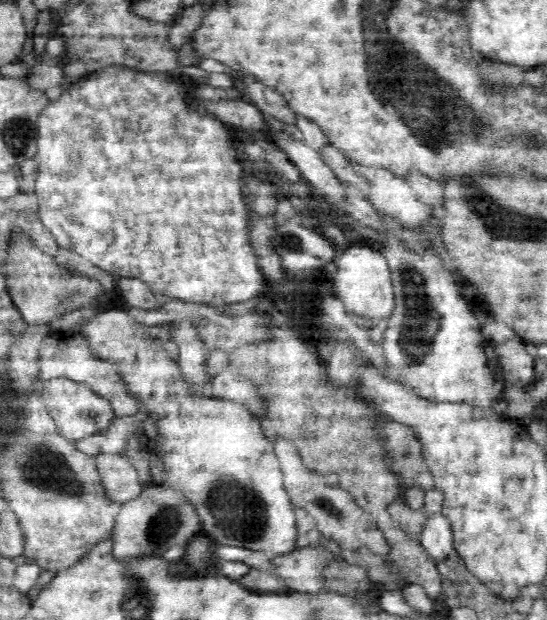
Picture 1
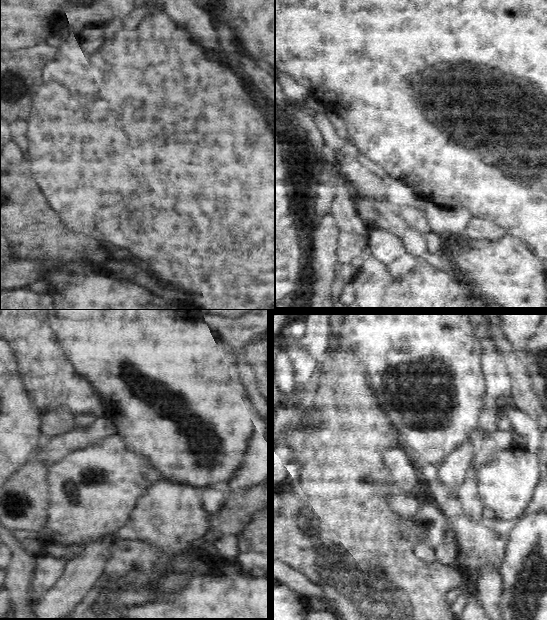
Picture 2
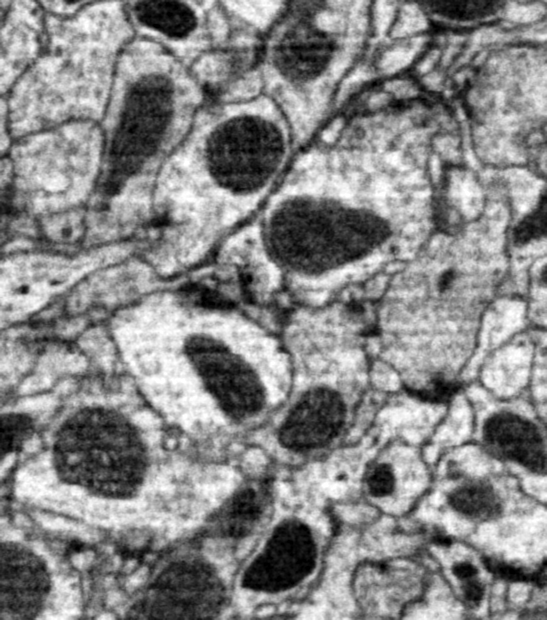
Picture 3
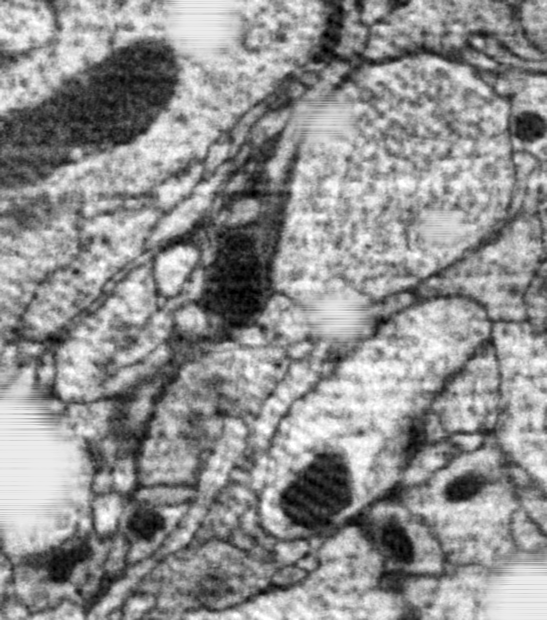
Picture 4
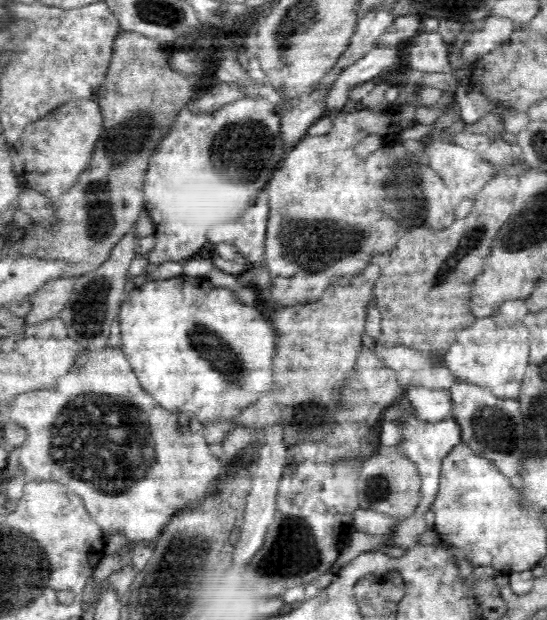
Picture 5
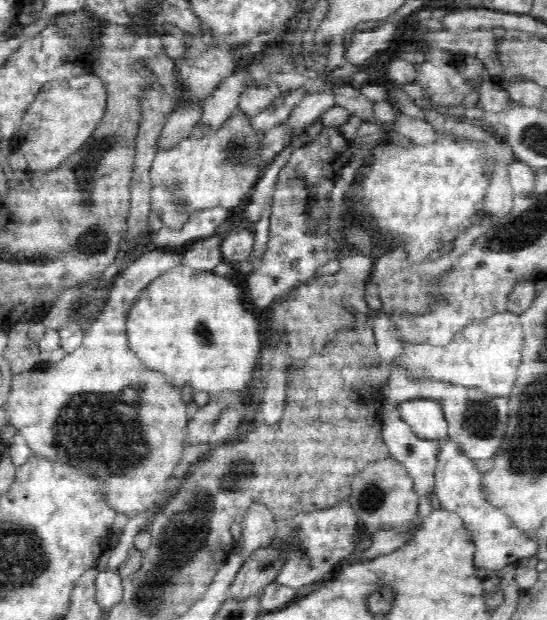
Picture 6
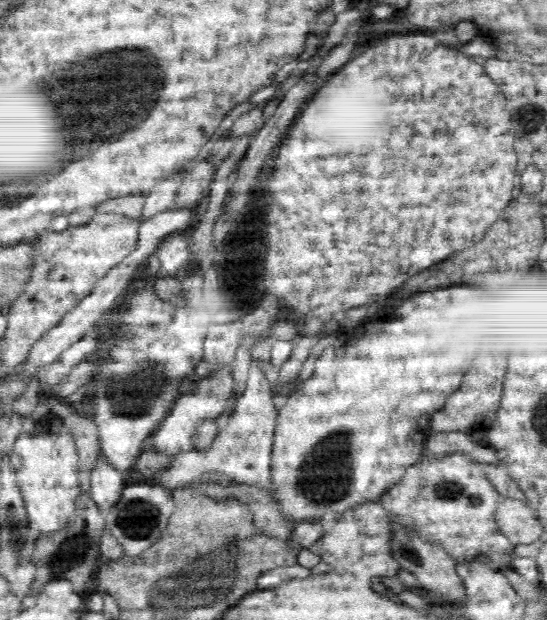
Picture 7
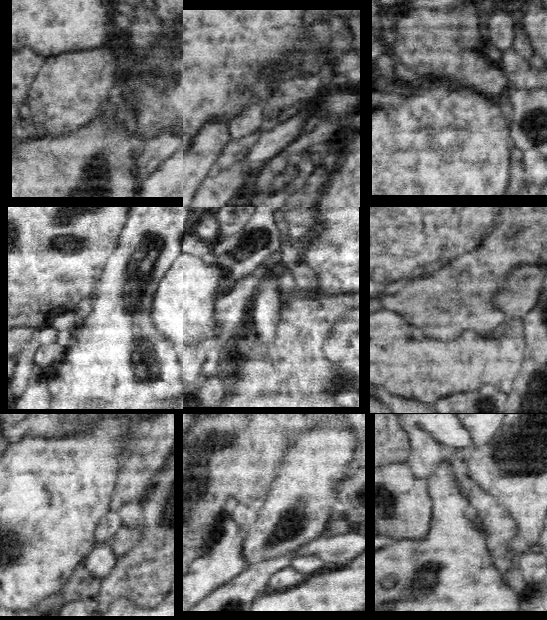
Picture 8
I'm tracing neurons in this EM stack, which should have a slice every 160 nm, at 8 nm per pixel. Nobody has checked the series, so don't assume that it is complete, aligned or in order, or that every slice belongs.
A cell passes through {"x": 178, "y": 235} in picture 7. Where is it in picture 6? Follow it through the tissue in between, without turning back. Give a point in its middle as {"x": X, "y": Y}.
{"x": 195, "y": 326}

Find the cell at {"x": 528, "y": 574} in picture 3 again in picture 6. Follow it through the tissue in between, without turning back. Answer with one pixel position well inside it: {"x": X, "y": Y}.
{"x": 498, "y": 544}

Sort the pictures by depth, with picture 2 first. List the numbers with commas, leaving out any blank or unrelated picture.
2, 7, 4, 1, 8, 6, 5, 3

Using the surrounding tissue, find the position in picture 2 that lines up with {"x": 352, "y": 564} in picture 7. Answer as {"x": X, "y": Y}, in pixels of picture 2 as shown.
{"x": 182, "y": 551}

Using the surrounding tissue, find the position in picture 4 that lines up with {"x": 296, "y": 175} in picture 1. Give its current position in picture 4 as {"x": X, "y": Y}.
{"x": 250, "y": 175}

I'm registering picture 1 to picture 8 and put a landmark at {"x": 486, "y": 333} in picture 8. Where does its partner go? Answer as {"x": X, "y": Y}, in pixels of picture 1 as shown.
{"x": 65, "y": 334}

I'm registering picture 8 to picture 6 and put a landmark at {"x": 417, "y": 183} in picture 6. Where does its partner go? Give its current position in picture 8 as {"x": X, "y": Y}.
{"x": 424, "y": 171}

